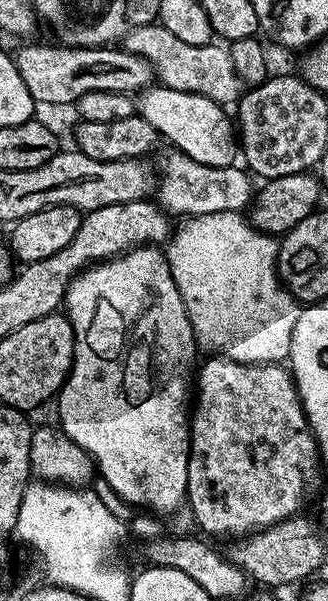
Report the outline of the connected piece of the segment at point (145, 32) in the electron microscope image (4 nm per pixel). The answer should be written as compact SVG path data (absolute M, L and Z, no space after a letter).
M154 21L136 27L126 33L124 50L143 57L153 67L156 82L162 87L182 90L183 93L203 94L222 105L236 104L243 94L241 74L235 69L228 50L217 47L216 42L207 45L187 45Z

